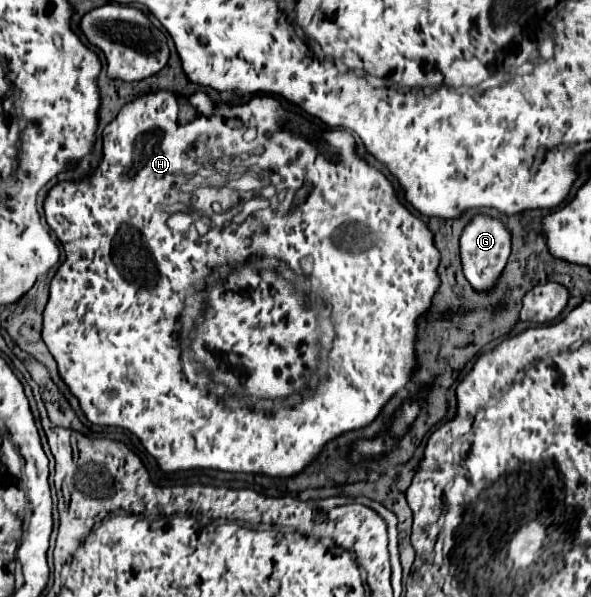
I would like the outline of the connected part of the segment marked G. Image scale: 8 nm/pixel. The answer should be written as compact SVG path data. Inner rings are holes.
M475 217L461 235L461 261L463 261L463 273L467 281L477 289L483 291L491 285L495 285L499 273L503 271L507 257L511 253L511 235L505 229L505 225L499 219L491 217Z

